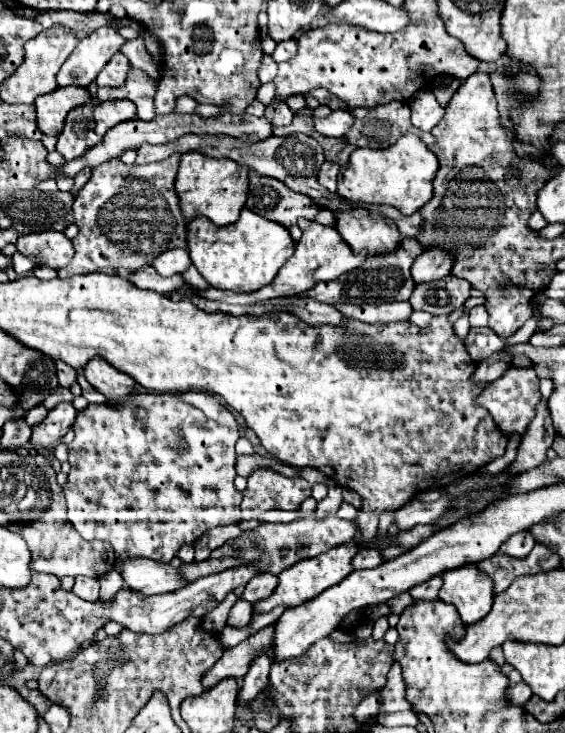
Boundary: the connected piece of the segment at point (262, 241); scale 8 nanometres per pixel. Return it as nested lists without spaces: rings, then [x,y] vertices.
[[[247,207],[239,221],[227,227],[215,227],[209,219],[197,217],[187,225],[187,245],[193,265],[211,287],[237,293],[251,293],[269,285],[295,251],[295,241],[283,225],[263,219]]]

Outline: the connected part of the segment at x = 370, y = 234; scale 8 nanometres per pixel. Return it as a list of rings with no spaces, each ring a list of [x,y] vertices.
[[[355,207],[351,211],[333,211],[337,233],[349,243],[353,253],[367,251],[369,255],[391,253],[397,249],[401,241],[401,233],[397,225],[379,215],[371,213],[363,207]]]

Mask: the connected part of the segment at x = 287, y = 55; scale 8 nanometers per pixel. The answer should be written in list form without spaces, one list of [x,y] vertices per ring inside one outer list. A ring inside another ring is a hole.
[[[289,39],[289,41],[281,41],[277,43],[275,51],[273,51],[273,61],[277,63],[283,63],[283,61],[289,61],[293,55],[297,53],[297,41],[295,39]]]

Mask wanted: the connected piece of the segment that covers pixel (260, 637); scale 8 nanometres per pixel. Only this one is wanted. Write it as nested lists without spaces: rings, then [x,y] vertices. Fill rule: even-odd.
[[[269,625],[269,627],[261,629],[261,633],[255,633],[249,639],[245,639],[243,643],[239,643],[231,649],[225,649],[223,657],[213,665],[213,669],[209,673],[205,673],[203,687],[209,689],[225,677],[233,677],[233,679],[243,677],[249,671],[251,661],[257,659],[261,653],[273,657],[273,651],[271,651],[273,649],[273,629],[275,629],[275,625]]]

